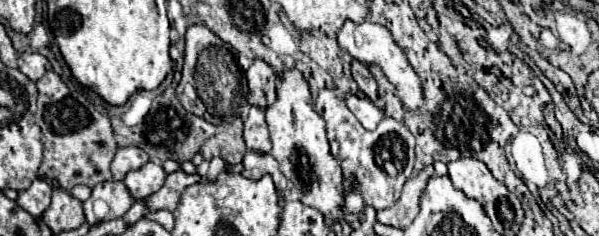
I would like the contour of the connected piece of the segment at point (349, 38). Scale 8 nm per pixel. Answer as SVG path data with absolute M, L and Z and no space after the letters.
M346 20L340 34L338 34L338 44L344 50L348 50L362 64L378 66L384 72L386 80L396 88L396 96L398 96L398 100L400 100L400 104L406 112L422 112L422 108L426 104L422 80L416 74L416 70L410 66L410 60L406 58L406 52L394 42L394 38L392 38L392 34L386 26L370 22L370 20L366 20L364 24L354 24L354 22Z

